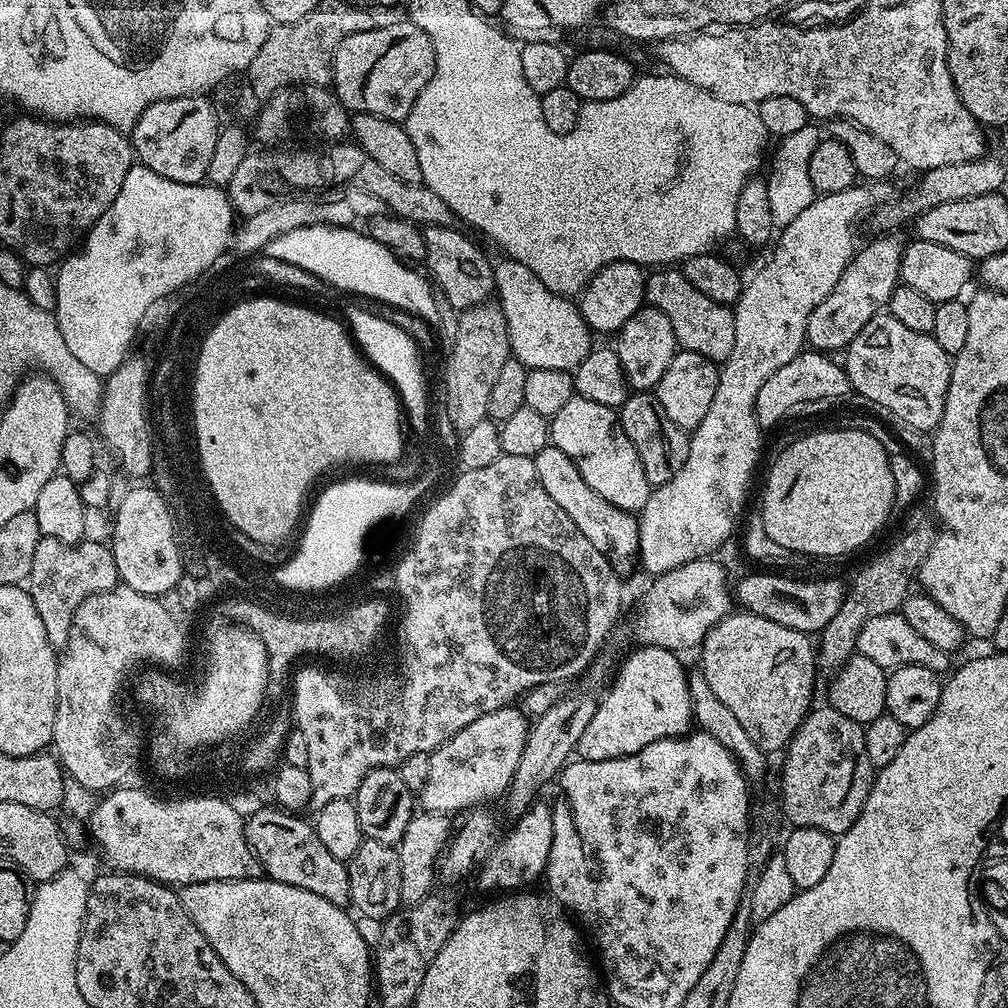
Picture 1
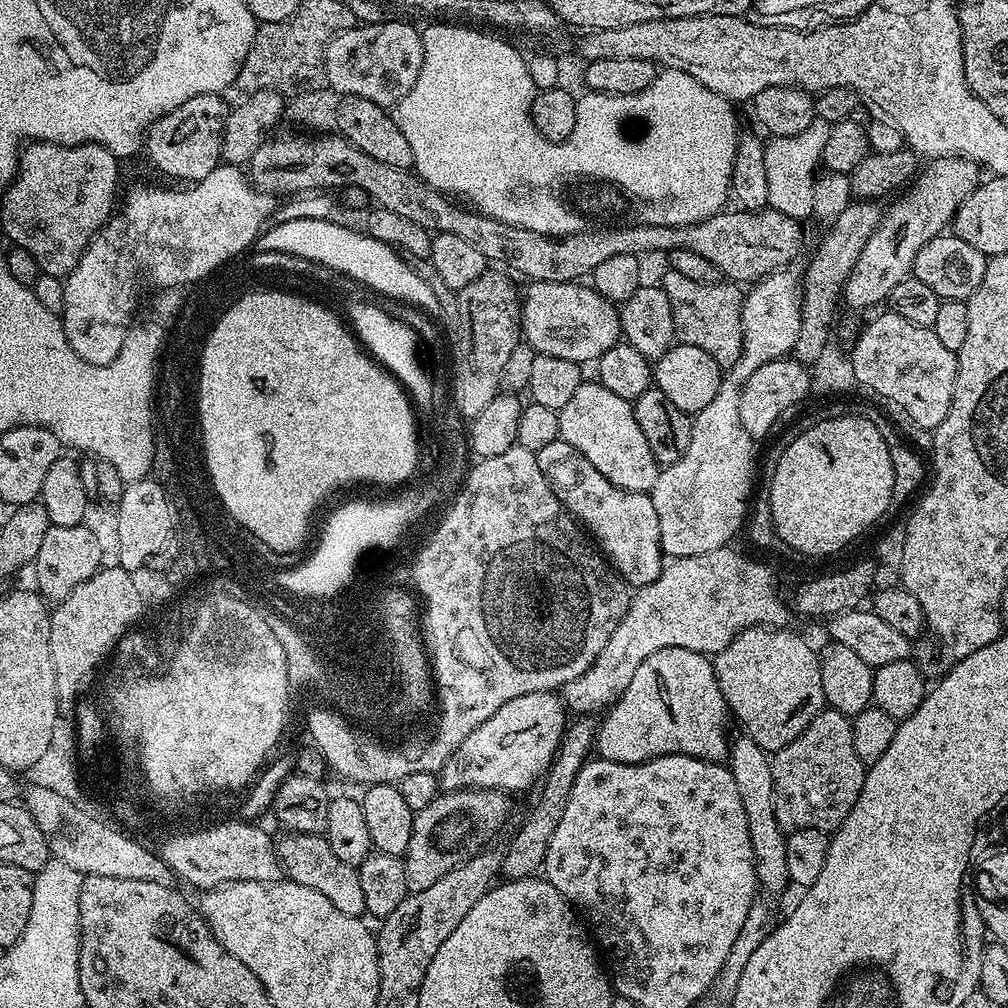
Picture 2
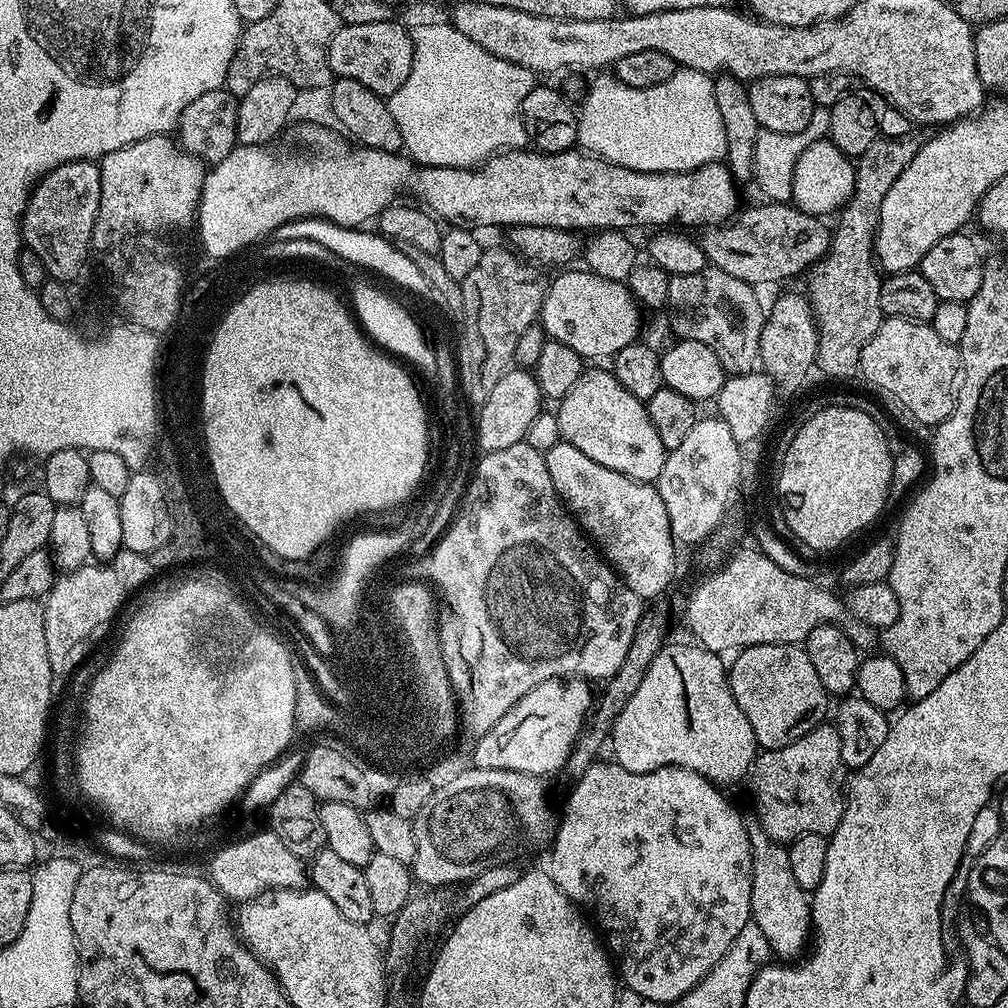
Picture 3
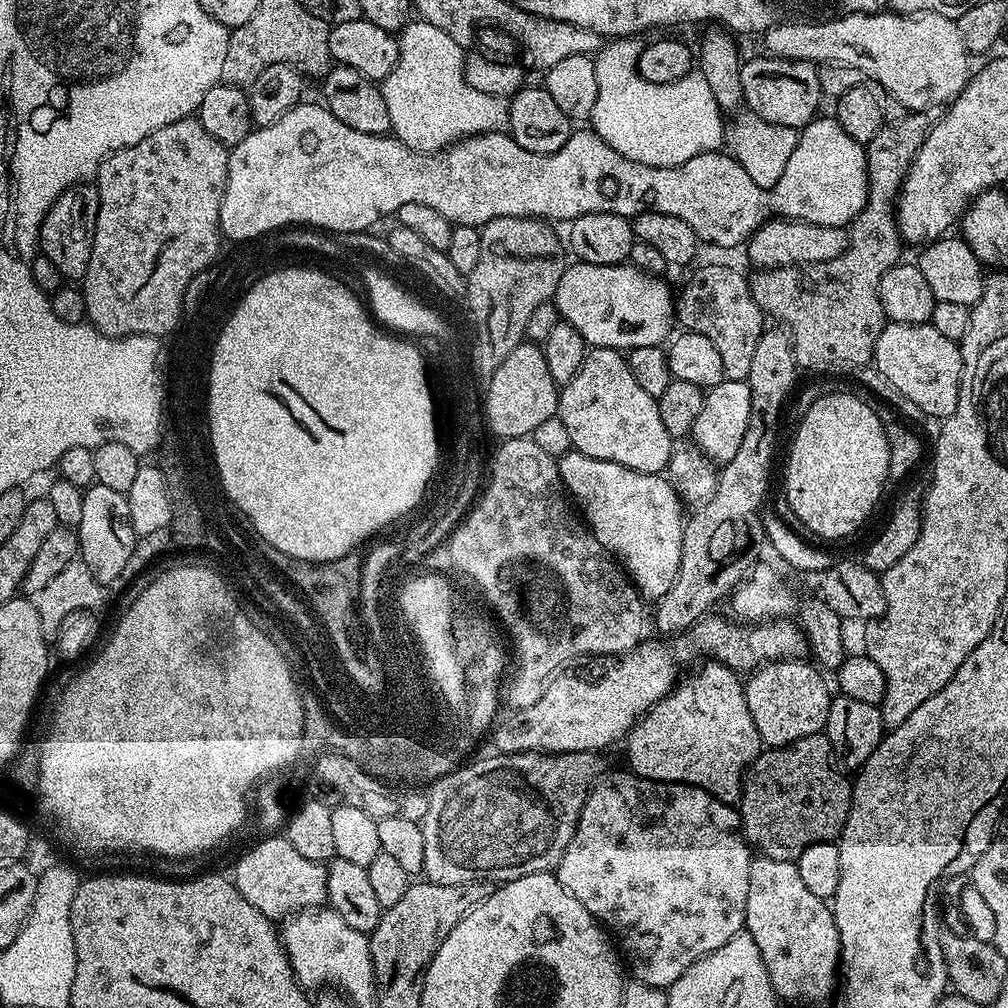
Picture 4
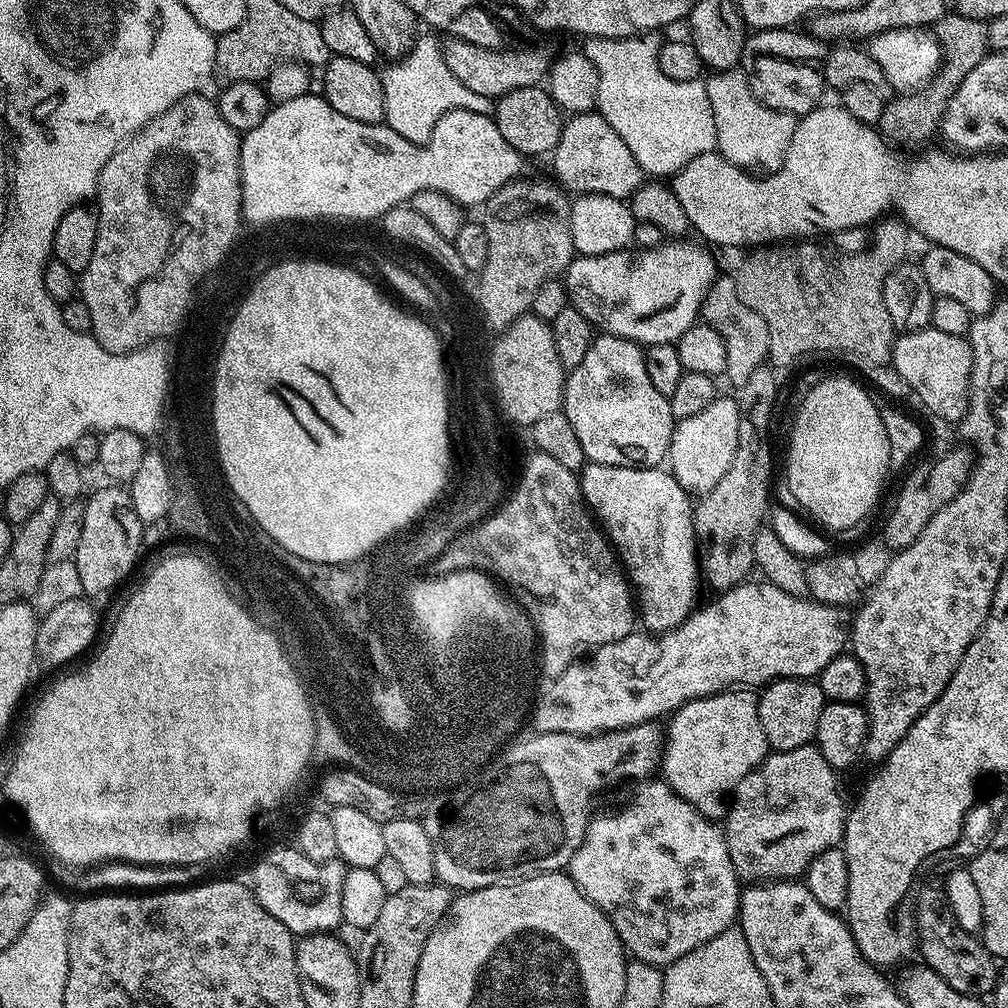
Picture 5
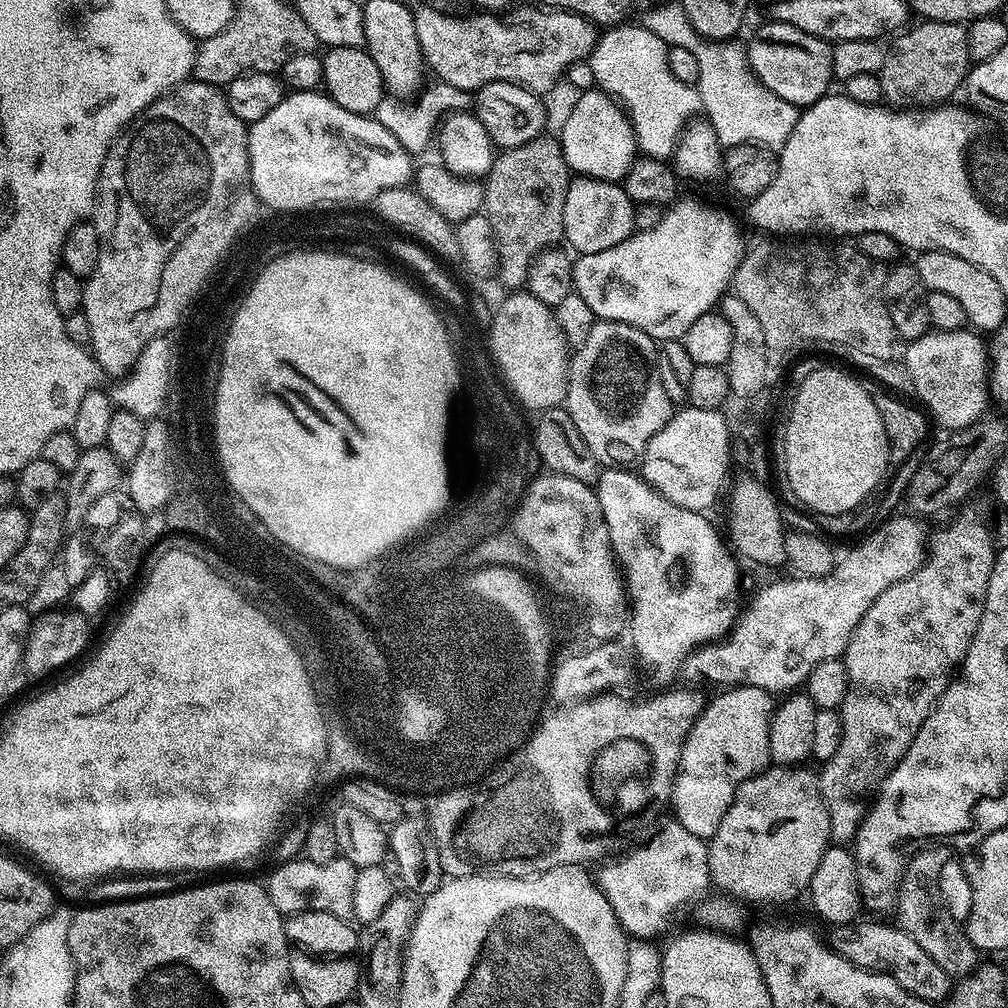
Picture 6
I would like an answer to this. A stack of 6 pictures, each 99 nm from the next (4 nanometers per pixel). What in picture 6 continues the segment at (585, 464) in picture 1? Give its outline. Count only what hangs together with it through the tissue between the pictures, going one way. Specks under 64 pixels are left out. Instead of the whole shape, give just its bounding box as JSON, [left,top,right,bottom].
[566,320,674,466]

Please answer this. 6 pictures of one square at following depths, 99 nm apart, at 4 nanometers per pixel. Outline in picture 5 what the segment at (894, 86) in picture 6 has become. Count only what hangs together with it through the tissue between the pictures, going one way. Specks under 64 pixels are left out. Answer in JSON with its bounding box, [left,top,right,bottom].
[878,14,990,145]

